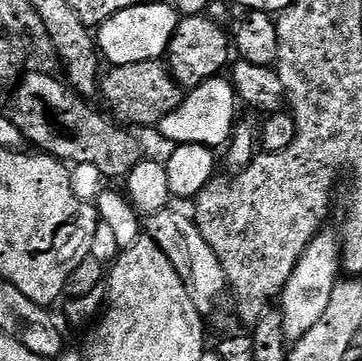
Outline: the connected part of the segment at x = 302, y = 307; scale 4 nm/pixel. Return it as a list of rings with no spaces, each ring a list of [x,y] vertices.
[[[322,232],[315,235],[306,246],[303,256],[295,264],[287,284],[279,295],[279,313],[283,320],[283,332],[286,343],[298,342],[311,327],[323,316],[327,304],[331,300],[331,292],[339,281],[343,264],[341,261],[341,243],[336,233]]]

